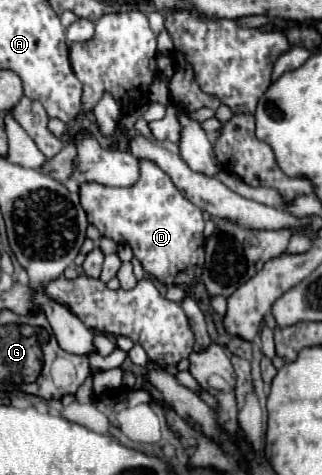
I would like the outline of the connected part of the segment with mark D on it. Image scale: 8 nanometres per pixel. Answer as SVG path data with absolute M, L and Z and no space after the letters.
M141 160L139 168L141 178L129 188L93 186L93 182L81 184L81 206L87 220L99 228L101 236L117 244L129 244L143 270L159 282L167 286L193 286L201 278L205 258L203 212L173 186L171 178L159 166Z

